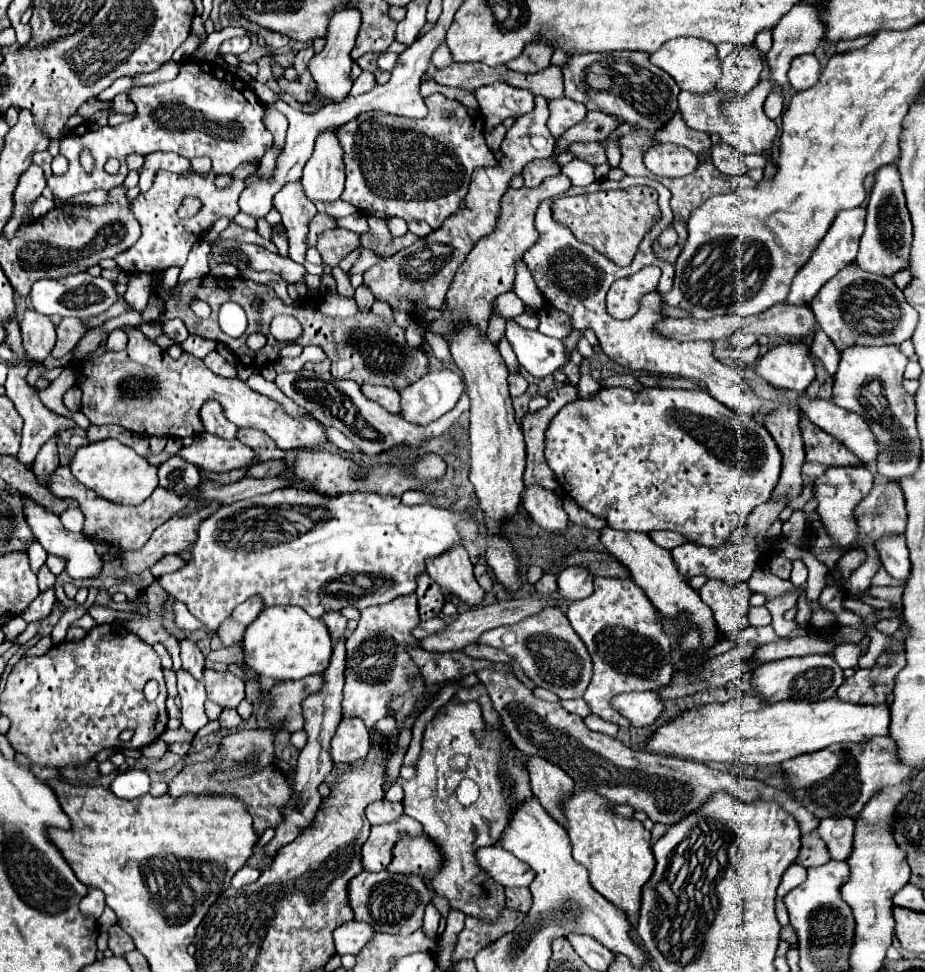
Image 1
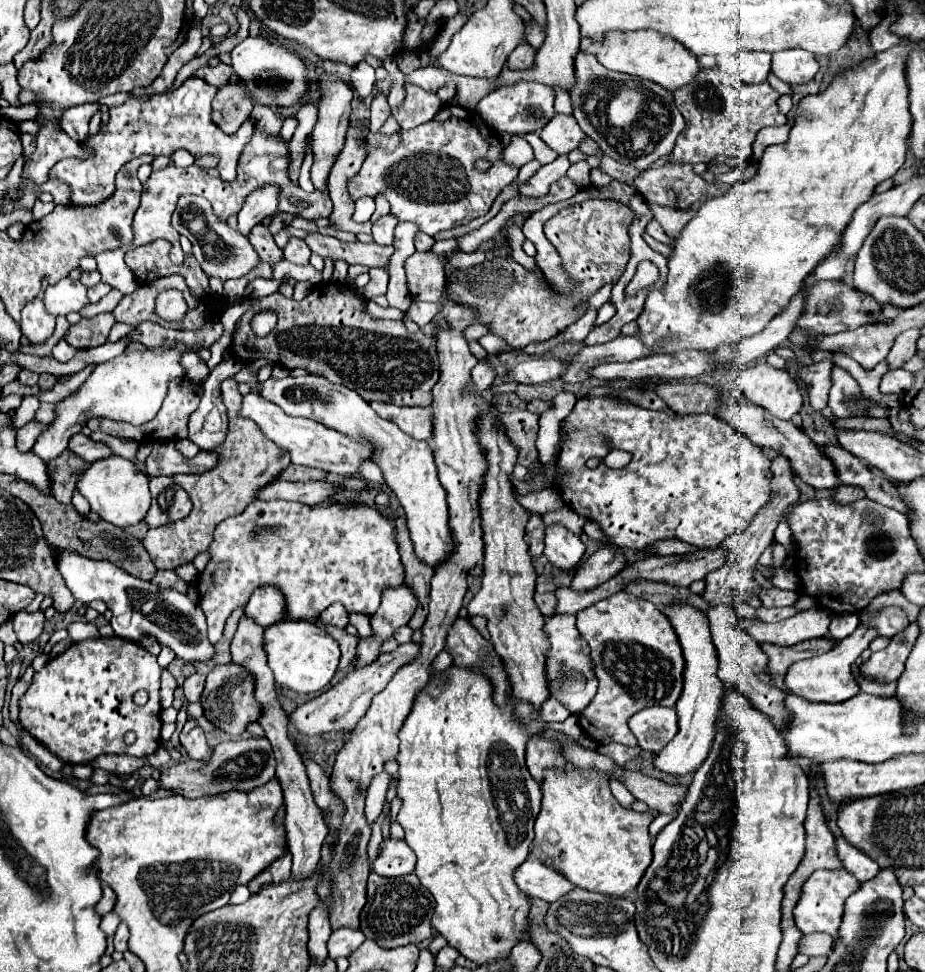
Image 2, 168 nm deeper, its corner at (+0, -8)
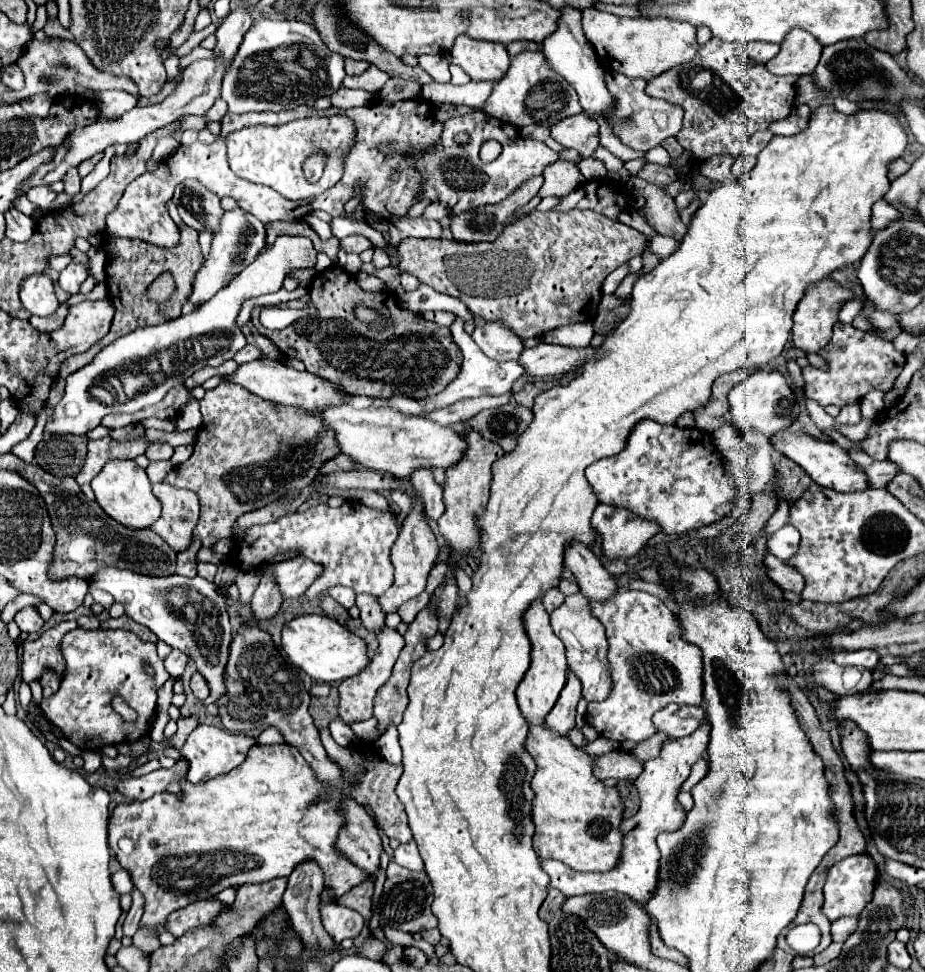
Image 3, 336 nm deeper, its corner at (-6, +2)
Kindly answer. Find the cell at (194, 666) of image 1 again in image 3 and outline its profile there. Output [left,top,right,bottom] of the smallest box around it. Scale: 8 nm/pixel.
[190,672,208,702]

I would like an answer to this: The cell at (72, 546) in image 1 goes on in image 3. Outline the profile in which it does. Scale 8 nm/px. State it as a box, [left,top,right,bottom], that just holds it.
[90,568,232,705]

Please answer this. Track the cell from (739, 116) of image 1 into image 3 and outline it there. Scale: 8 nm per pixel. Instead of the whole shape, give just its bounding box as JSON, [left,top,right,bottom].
[646,38,798,162]

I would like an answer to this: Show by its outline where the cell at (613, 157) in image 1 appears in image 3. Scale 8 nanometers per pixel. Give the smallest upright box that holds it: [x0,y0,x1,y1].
[606,72,684,152]

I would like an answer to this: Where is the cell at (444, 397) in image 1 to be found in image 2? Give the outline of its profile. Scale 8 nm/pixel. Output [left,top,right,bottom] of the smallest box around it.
[472,360,496,392]

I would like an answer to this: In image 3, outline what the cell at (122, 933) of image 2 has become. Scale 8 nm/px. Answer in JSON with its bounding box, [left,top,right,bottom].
[124,888,144,936]

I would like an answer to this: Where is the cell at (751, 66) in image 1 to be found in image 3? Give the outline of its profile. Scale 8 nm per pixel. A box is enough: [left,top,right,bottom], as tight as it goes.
[744,42,780,64]

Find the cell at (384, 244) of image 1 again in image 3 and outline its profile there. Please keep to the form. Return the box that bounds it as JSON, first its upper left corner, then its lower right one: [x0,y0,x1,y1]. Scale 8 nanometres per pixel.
[540,160,586,196]

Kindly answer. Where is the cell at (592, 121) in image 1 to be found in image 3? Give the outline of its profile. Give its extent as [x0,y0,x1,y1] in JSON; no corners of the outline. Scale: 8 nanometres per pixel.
[450,176,544,244]

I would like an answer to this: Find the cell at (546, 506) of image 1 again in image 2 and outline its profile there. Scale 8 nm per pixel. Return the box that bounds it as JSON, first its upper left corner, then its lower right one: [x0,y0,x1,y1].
[544,524,584,570]

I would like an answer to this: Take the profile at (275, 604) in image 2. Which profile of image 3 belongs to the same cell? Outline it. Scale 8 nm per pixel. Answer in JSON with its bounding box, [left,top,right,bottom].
[264,556,322,598]

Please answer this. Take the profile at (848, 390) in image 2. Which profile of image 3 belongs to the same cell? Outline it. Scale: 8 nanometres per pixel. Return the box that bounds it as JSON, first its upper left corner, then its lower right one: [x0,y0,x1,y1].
[834,406,862,430]

